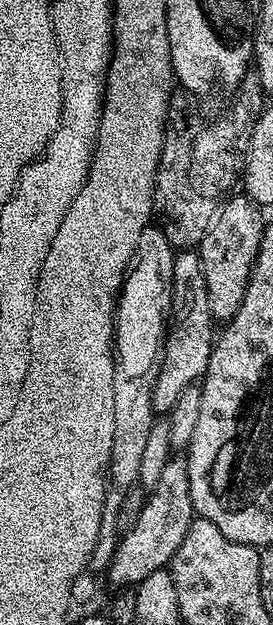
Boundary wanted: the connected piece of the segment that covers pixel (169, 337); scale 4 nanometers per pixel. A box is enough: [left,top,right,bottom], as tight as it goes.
[152,249,214,412]

